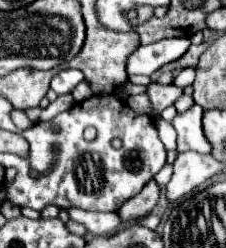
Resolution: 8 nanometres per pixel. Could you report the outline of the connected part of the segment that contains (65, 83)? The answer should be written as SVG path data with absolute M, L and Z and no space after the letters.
M65 69L65 71L59 71L53 79L51 79L51 89L57 93L57 95L65 95L65 93L71 93L73 87L77 83L85 81L85 75L79 71L79 69Z

